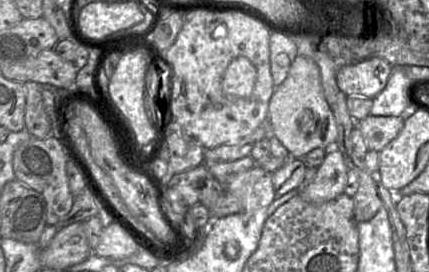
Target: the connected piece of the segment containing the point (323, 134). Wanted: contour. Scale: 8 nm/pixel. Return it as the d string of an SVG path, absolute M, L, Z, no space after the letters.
M298 54L284 82L275 88L268 109L267 127L287 148L291 157L304 158L316 148L332 148L338 130L332 111L324 97L318 65L308 56Z

